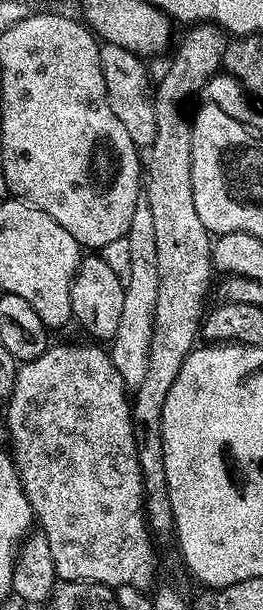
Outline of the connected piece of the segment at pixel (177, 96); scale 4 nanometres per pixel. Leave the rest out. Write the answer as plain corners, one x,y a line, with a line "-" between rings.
198,24
195,25
194,32
198,36
186,36
173,49
174,56
169,57
170,65
168,66
168,74
165,74
162,80
157,81
156,87
153,89
152,95
154,97
154,109
156,110
156,138
150,144
148,151
144,156
144,196
145,200
149,202
152,210
152,218
156,225
156,262
160,266
160,290
156,298
156,314
154,315
154,329
152,330
152,346
148,354
148,375
144,378
144,382
140,384
138,389
132,396
132,419
134,422
134,441
136,442
136,450
138,451
138,461
140,462
140,470
142,471
142,488
146,491
146,523
150,526
151,533
159,534
158,532
175,531
174,515
172,514
172,502
168,498
168,486
166,485
166,471
164,470
164,442
162,441
162,411
164,410
164,402
168,398
168,390
172,390
172,382
176,382
176,374
180,374
180,366
184,366
184,362
188,358
188,354
194,351
196,345
200,340
200,329
204,319
204,313
207,311
208,303
206,304
206,295
210,292
210,272
212,273
212,265
210,263
210,245
212,243
211,233
206,231
204,222
200,222
200,214
196,214
196,202
192,202
192,134
190,133
190,120
182,113
181,104
186,99
197,97
201,92
202,87
206,85
206,81
211,76
215,75
222,68
222,59
226,53
226,46
228,43
227,33
223,32
217,24

